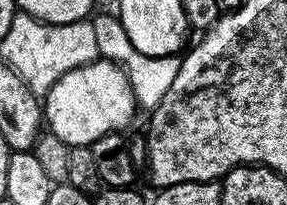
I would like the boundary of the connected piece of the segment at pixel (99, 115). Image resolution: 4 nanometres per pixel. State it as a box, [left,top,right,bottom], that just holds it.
[43,59,138,147]

